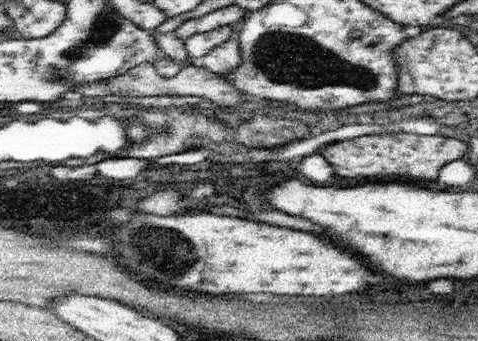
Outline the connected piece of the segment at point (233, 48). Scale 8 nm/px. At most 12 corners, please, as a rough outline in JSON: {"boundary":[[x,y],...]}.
{"boundary":[[232,35],[196,63],[218,76],[241,63],[239,39]]}

